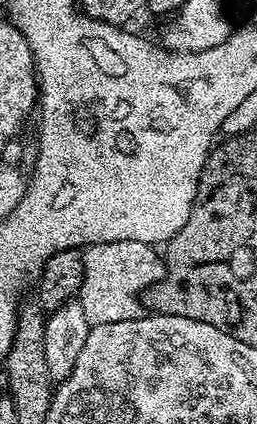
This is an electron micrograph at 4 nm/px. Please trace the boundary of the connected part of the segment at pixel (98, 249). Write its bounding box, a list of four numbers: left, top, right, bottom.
[79,241,165,327]

